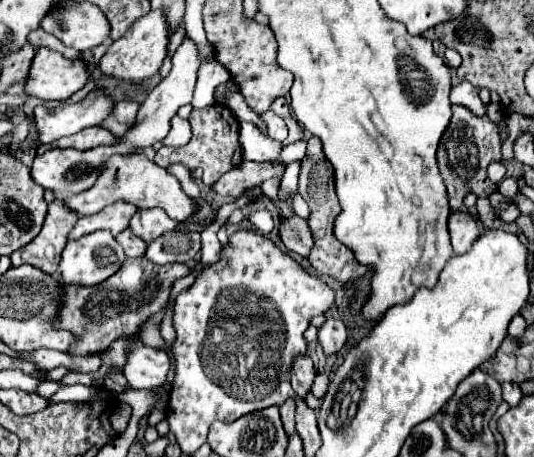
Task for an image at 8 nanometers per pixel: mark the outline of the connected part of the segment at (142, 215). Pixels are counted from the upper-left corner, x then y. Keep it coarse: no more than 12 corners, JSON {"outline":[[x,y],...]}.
{"outline":[[161,208],[137,210],[131,230],[147,244],[177,228]]}

